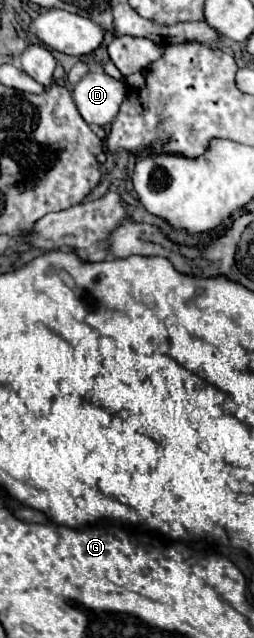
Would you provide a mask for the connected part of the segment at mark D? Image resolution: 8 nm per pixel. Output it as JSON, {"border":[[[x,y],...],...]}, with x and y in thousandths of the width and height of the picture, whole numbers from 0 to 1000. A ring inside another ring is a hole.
{"border":[[[354,111],[291,133],[291,161],[346,196],[417,199],[496,152],[496,133],[417,114]]]}

